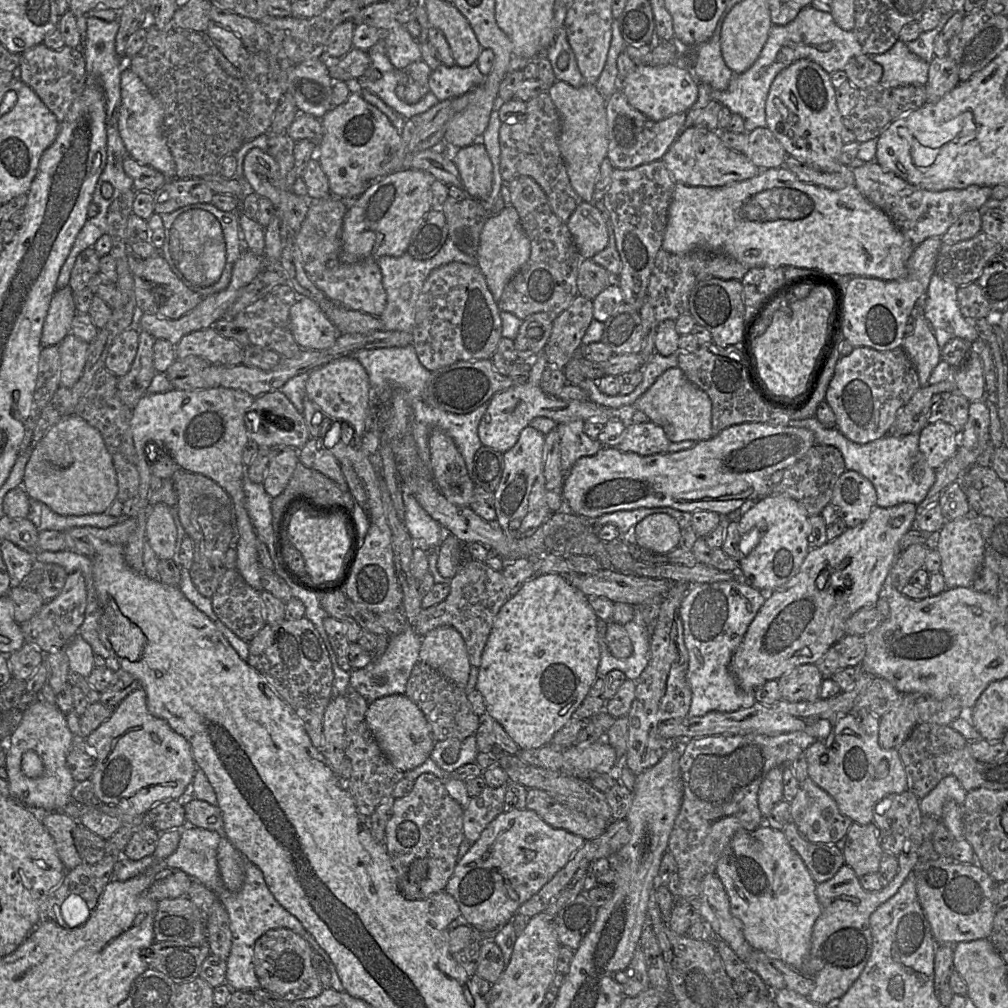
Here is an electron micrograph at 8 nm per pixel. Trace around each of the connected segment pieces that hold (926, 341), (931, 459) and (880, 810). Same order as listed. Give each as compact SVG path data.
M925 295L916 302L912 316L916 320L914 332L905 336L902 349L913 363L921 386L928 384L929 377L941 361L940 348L935 335L923 314Z
M928 423L919 432L919 450L931 468L937 470L959 449L959 433L948 423Z
M910 791L890 794L874 806L873 823L878 828L881 848L894 856L906 851L917 851L924 842L919 799Z

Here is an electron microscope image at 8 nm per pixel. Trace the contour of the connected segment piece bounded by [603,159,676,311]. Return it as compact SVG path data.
M662 159L632 169L614 168L603 202L613 224L622 270L617 282L624 302L640 311L646 300L648 282L662 242L672 202L675 181Z

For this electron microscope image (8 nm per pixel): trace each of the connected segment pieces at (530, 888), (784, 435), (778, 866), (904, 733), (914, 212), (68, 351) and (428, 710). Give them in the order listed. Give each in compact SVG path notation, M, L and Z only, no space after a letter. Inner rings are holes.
M532 810L503 812L457 862L445 891L455 899L469 926L496 933L511 922L518 908L537 894L585 842L581 836L550 826Z
M746 422L729 426L709 440L698 441L694 447L677 452L665 452L643 456L634 452L623 452L618 449L618 447L603 446L596 454L579 458L572 466L570 471L565 475L562 488L565 507L571 513L589 519L597 518L603 514L620 510L655 507L670 507L679 511L689 513L692 513L696 510L707 510L717 512L722 516L726 516L732 511L738 510L740 508L746 508L746 506L753 504L756 500L769 495L771 475L777 470L785 470L786 468L795 464L814 445L814 435L810 430L806 428L791 426L772 426L768 423Z
M765 820L755 831L737 831L717 863L716 874L728 894L731 914L741 922L749 945L802 973L810 955L812 930L821 907L816 896L817 884L783 831L771 828Z
M901 693L895 706L879 718L879 745L897 750L917 723L915 695Z
M877 161L867 162L854 168L852 172L855 186L860 193L882 210L913 246L919 245L927 238L944 235L961 214L978 210L991 197L992 192L992 187L978 185L935 192L923 190L884 170Z
M69 333L59 344L60 386L71 388L81 378L89 343Z
M423 662L414 666L404 694L423 712L435 742L450 738L462 741L478 730L480 717L473 712L465 690Z

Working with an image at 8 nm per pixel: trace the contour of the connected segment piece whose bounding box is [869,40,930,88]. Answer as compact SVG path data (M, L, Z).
M898 40L885 53L869 56L883 68L879 82L883 87L927 83L930 64L912 53L905 42Z

